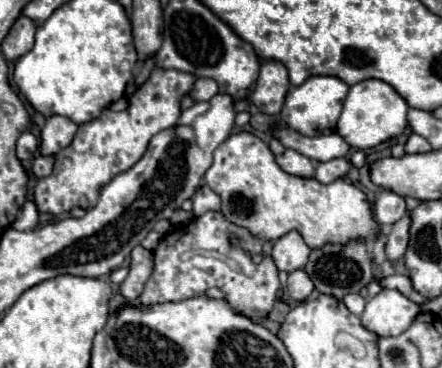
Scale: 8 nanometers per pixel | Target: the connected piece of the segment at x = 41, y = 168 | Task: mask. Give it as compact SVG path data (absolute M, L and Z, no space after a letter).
M37 155L33 161L33 175L37 179L41 179L41 177L47 177L51 171L53 171L53 157Z

